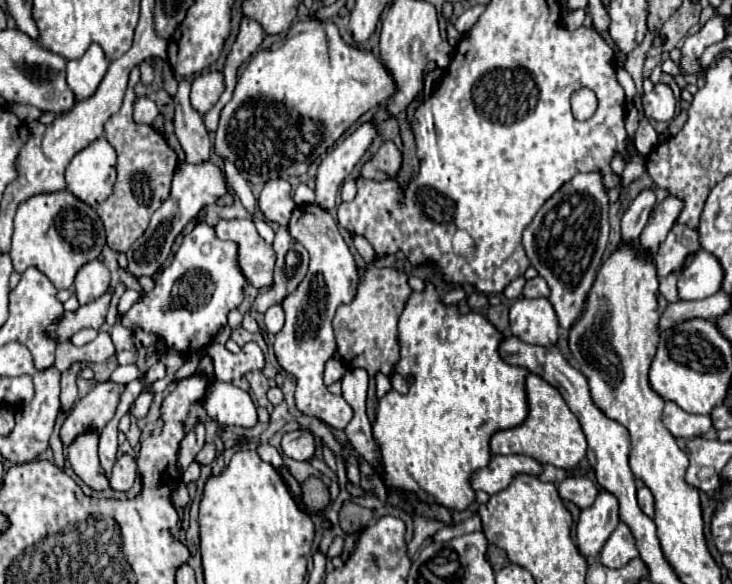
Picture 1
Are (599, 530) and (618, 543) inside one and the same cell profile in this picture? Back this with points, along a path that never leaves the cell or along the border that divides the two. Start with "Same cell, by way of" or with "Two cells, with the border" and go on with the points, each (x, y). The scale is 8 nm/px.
Two cells, with the border (598, 559), (599, 554), (602, 552), (603, 546), (606, 544), (607, 538), (610, 538), (610, 535), (618, 528), (618, 525), (621, 522)

